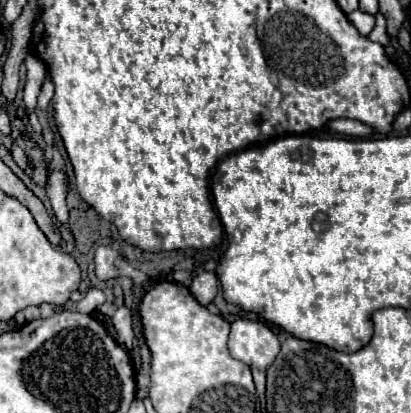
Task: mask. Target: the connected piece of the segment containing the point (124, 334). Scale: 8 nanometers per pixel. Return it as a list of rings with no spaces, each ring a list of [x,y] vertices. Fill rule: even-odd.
[[[120,307],[116,309],[114,317],[112,317],[112,323],[114,323],[114,329],[118,333],[118,343],[126,349],[132,347],[132,337],[134,337],[134,331],[132,331],[132,313],[130,309],[126,307]]]

